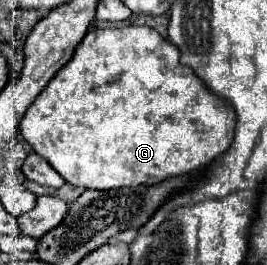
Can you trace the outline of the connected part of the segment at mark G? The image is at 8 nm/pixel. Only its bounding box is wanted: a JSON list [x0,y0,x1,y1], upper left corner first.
[20,27,236,189]

